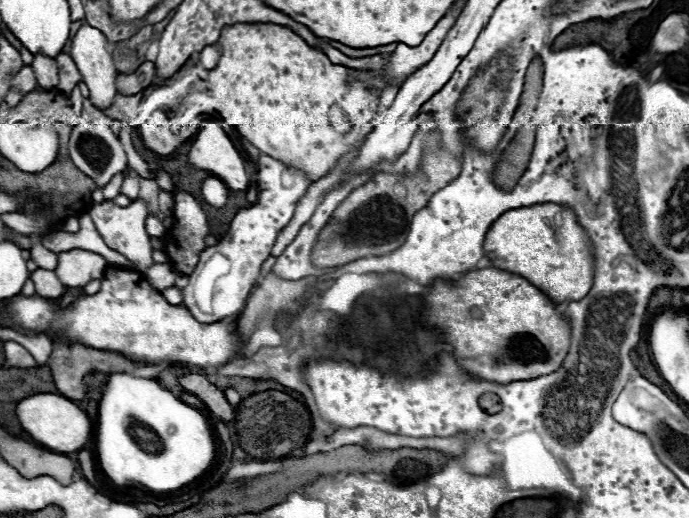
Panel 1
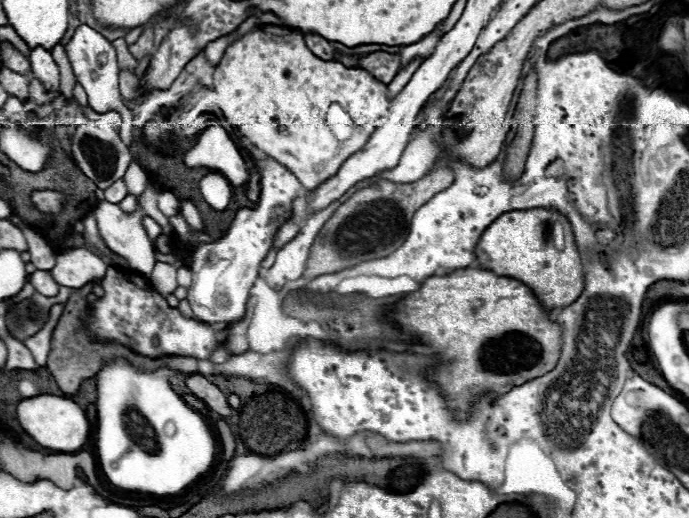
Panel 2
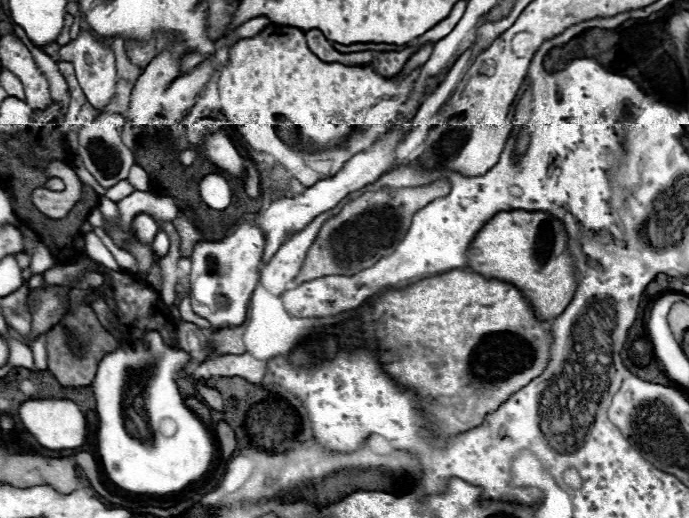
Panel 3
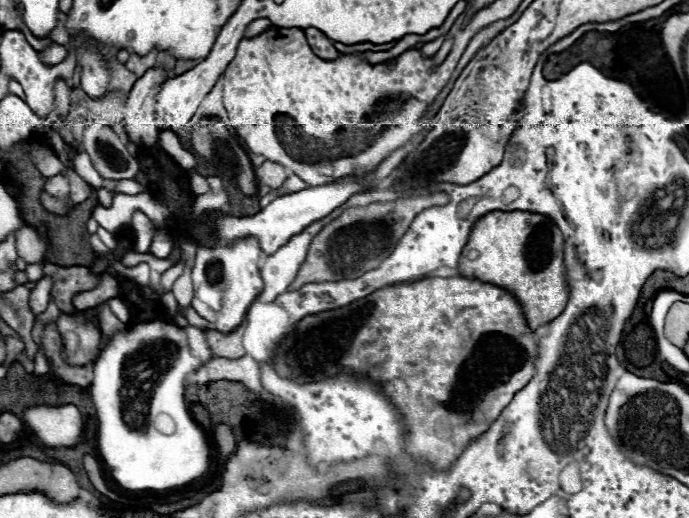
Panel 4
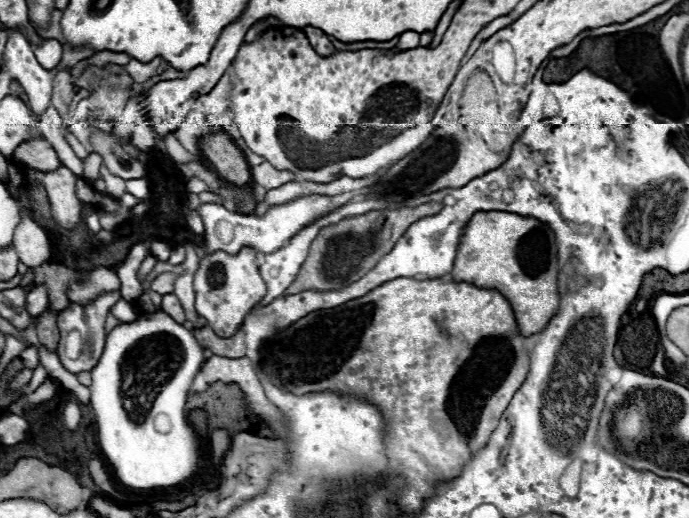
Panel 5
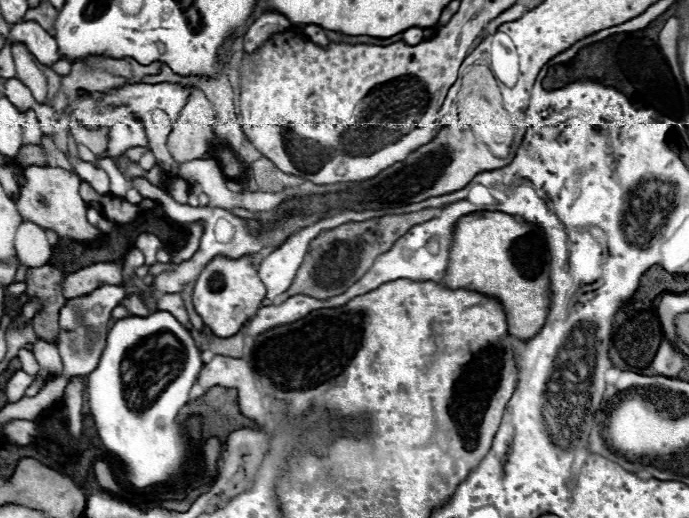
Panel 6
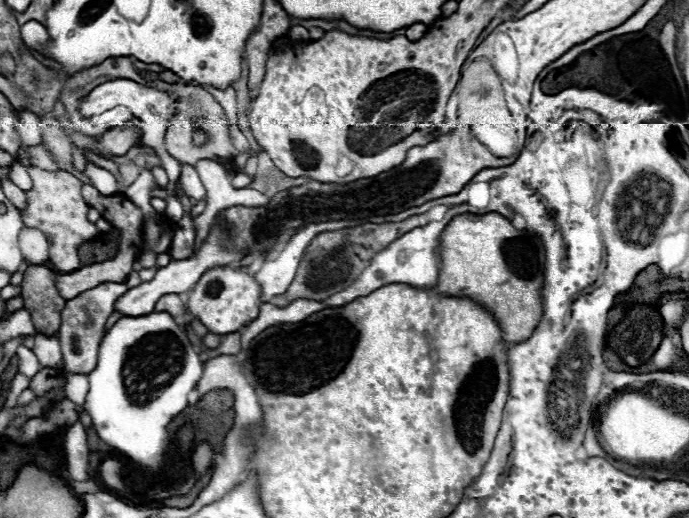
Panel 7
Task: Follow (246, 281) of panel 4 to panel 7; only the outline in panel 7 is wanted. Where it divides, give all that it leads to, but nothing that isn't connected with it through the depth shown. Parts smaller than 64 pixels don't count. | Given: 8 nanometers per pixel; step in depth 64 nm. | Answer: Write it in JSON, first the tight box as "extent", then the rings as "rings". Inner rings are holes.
{"extent":[188,266,262,336],"rings":[[[214,266],[202,274],[192,292],[188,294],[188,312],[198,318],[210,332],[226,336],[238,332],[250,320],[258,316],[262,288],[252,274],[242,270],[242,266]]]}

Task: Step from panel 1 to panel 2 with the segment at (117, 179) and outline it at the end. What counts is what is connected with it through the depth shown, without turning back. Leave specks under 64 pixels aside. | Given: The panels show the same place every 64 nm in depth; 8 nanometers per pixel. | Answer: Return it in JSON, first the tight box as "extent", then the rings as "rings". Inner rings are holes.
{"extent":[104,180,128,202],"rings":[[[116,180],[110,188],[104,190],[104,196],[106,196],[106,200],[110,200],[110,202],[120,202],[126,194],[128,194],[128,192],[126,192],[126,186],[124,186],[122,180]]]}

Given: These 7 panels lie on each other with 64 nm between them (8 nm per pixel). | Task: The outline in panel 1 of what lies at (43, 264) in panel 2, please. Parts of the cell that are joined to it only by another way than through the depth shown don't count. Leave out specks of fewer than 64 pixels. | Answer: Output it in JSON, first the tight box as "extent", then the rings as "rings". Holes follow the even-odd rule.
{"extent":[30,236,58,270],"rings":[[[30,236],[30,240],[34,242],[30,254],[32,254],[32,260],[38,264],[38,268],[44,268],[44,270],[54,270],[58,266],[58,256],[50,250],[44,250],[40,246],[40,236]]]}

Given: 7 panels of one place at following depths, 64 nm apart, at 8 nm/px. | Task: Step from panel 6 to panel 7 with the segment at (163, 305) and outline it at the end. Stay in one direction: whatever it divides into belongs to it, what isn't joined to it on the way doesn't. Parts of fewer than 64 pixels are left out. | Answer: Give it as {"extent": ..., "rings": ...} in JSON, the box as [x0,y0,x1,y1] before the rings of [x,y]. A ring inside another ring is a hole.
{"extent":[156,294,188,326],"rings":[[[166,294],[156,302],[156,312],[168,312],[170,316],[174,316],[176,324],[186,326],[188,324],[188,312],[186,312],[186,304],[182,302],[182,298],[178,294]]]}

